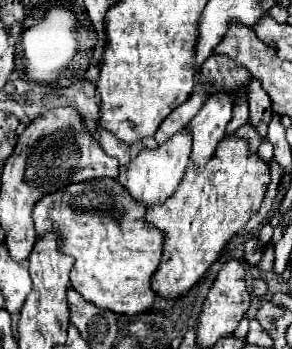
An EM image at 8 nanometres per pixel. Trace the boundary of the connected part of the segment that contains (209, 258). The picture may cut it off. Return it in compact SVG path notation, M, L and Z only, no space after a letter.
M225 137L213 159L203 167L189 167L177 191L163 203L147 211L145 221L163 235L163 255L151 277L153 291L163 299L185 295L215 263L231 237L235 237L253 213L261 207L269 185L269 165L249 151L247 141Z

